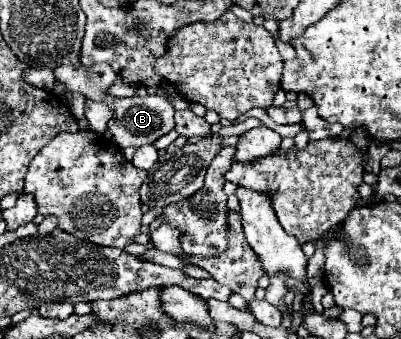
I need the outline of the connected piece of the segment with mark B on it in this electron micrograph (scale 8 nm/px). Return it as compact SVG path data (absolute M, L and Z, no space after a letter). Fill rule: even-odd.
M130 96L130 98L116 98L112 104L114 116L108 122L110 132L114 134L114 144L118 148L140 148L146 144L154 144L160 136L174 130L174 106L168 96Z

